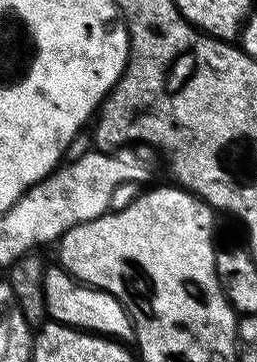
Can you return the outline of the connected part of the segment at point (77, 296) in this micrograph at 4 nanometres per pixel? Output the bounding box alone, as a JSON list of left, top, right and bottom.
[43,266,132,342]

